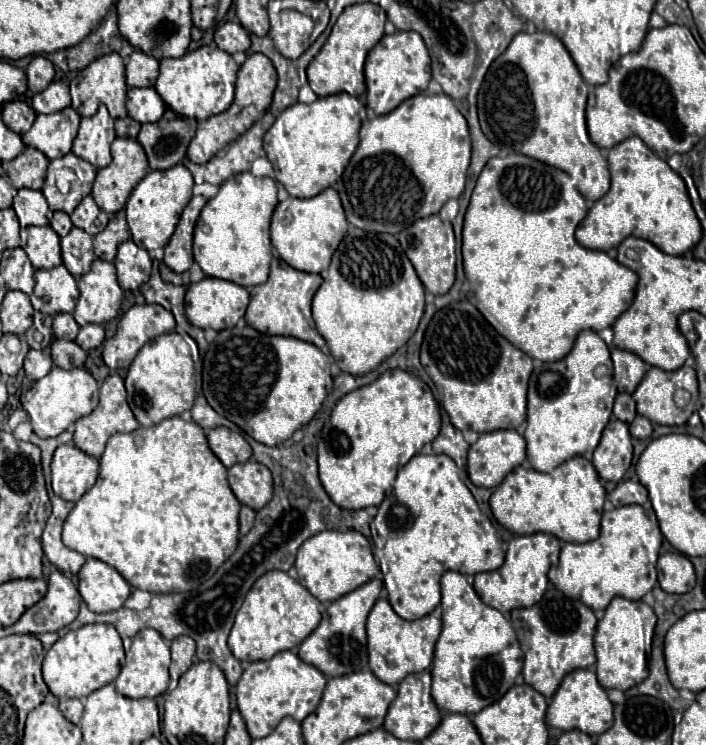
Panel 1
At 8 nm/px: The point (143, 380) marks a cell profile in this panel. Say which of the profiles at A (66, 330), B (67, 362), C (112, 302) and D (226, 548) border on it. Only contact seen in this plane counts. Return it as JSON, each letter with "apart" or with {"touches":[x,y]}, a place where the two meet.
{"A":"apart","B":"apart","C":"apart","D":{"touches":[162,420]}}

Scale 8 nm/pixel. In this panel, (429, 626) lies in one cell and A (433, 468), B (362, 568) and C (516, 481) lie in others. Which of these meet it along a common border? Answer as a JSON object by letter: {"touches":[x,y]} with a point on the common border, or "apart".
{"A":{"touches":[403,617]},"B":"apart","C":"apart"}

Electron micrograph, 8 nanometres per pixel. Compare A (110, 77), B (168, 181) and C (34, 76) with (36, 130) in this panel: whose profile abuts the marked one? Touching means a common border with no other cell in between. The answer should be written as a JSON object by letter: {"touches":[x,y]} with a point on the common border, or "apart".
{"A":{"touches":[75,111]},"B":"apart","C":"apart"}

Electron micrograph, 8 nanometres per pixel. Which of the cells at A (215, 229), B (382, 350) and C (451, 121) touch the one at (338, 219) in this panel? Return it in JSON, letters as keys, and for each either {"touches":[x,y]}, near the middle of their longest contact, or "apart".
{"A":{"touches":[269,230]},"B":{"touches":[336,248]},"C":{"touches":[345,215]}}

